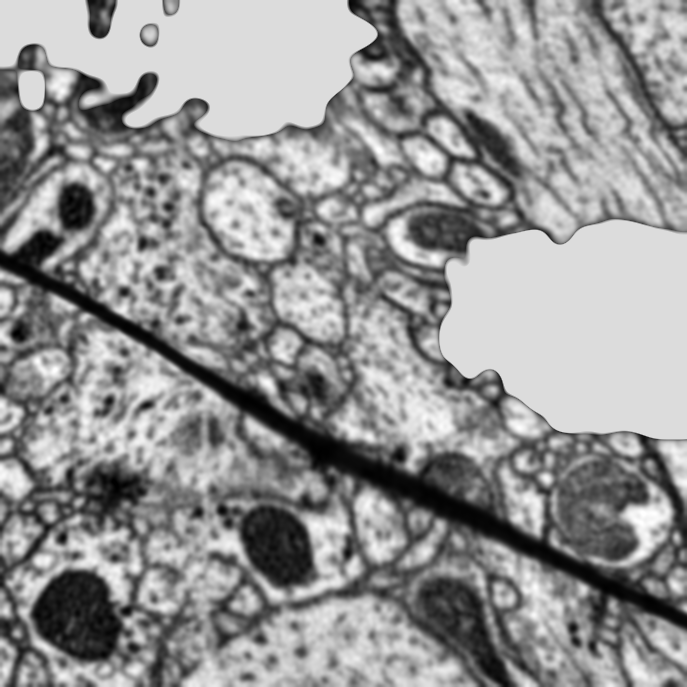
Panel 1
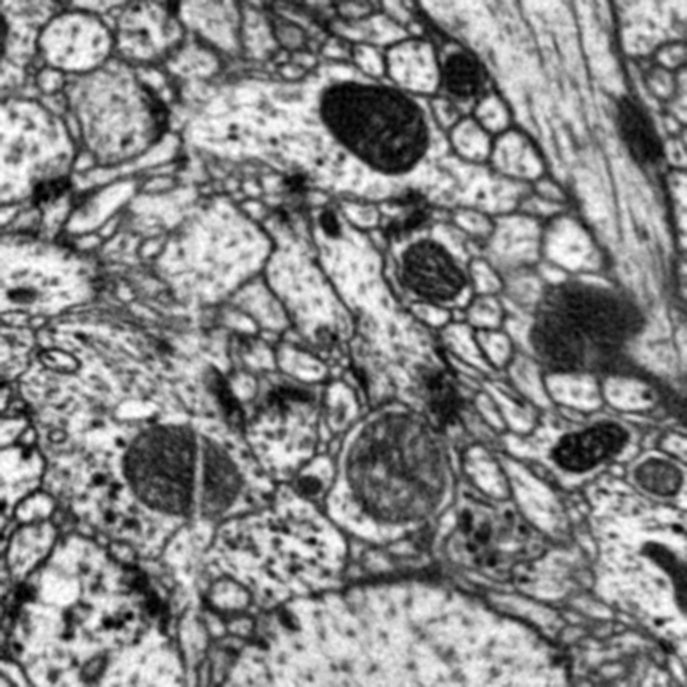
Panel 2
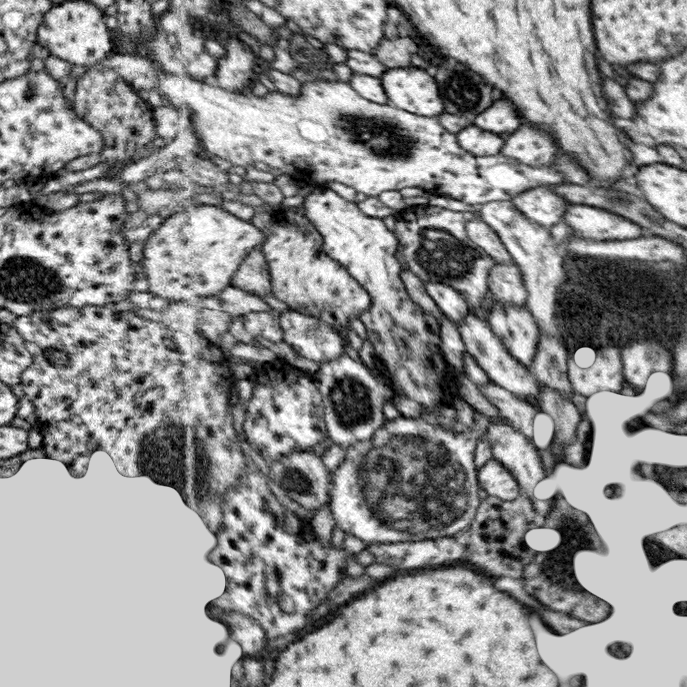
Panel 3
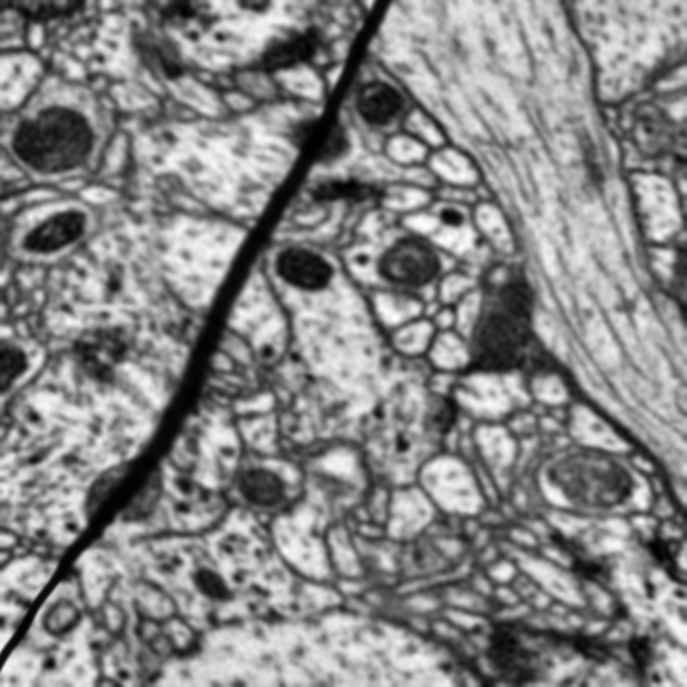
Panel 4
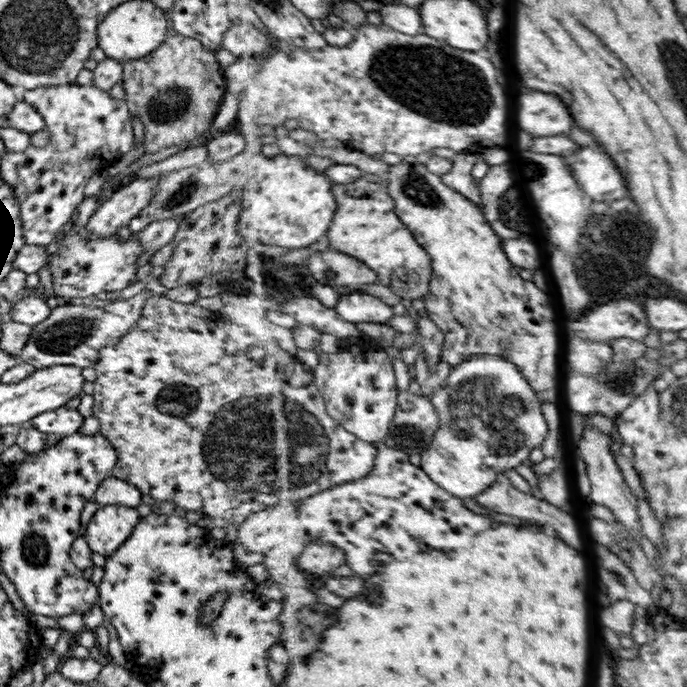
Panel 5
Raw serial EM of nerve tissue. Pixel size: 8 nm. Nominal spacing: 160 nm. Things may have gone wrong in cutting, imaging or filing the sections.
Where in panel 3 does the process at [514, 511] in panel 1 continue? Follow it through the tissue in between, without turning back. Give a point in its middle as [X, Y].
[500, 483]

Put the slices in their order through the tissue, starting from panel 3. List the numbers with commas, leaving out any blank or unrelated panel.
3, 2, 5, 4, 1

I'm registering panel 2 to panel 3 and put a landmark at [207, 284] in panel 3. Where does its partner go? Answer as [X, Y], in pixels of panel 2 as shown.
[208, 298]

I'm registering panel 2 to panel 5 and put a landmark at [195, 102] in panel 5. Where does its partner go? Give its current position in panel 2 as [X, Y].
[133, 128]

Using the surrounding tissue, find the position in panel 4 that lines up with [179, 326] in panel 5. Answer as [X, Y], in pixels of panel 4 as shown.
[77, 380]

